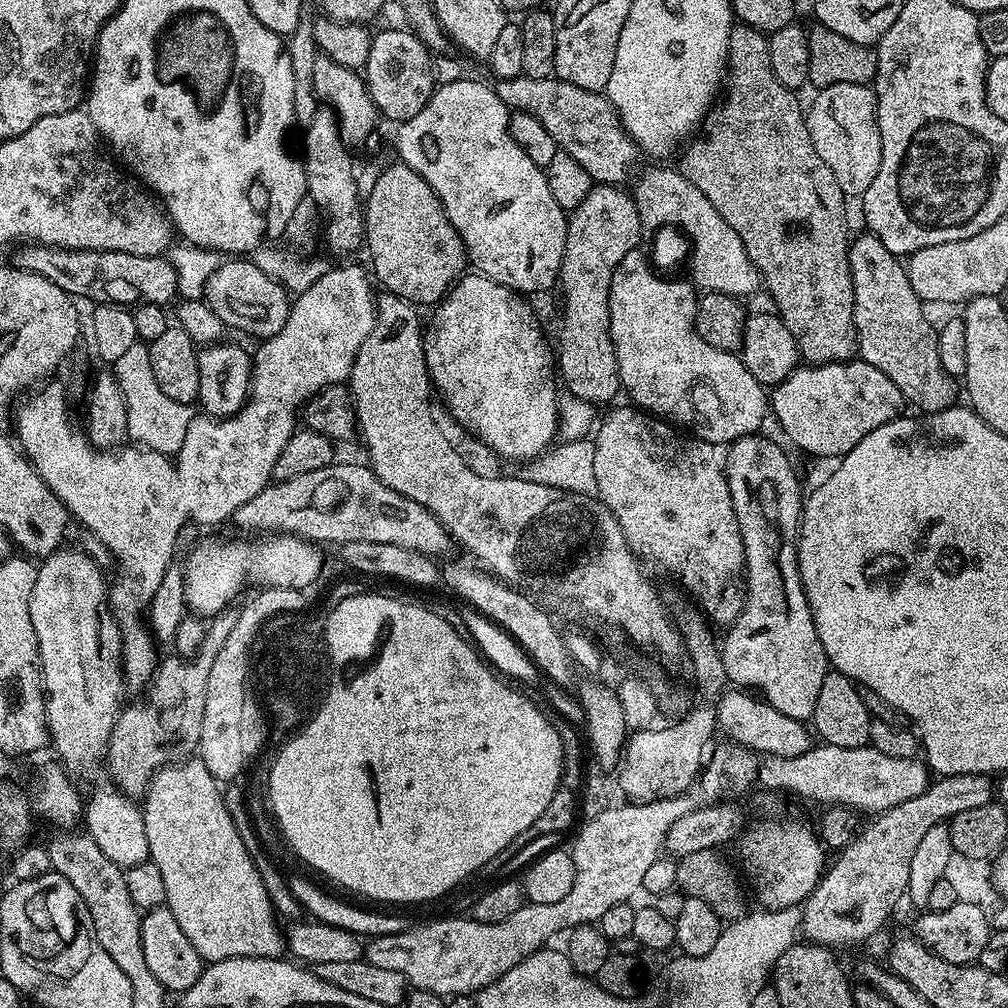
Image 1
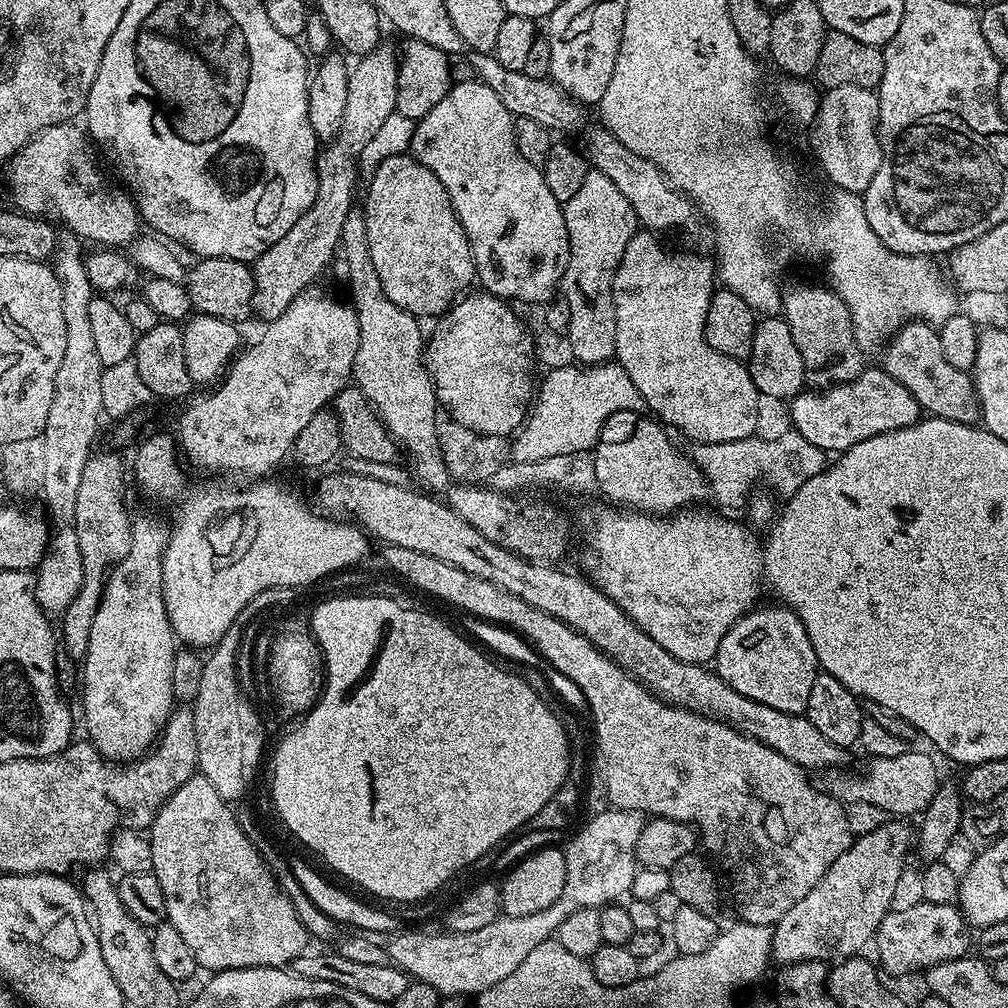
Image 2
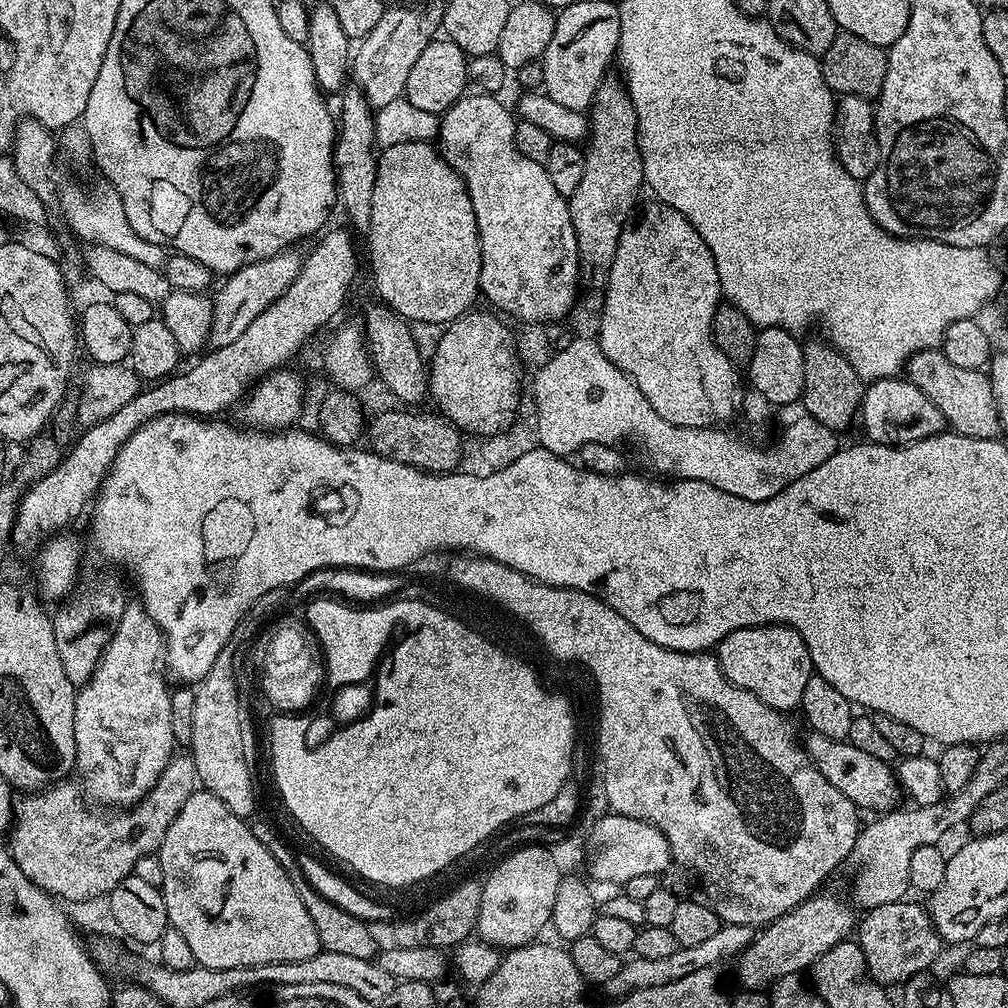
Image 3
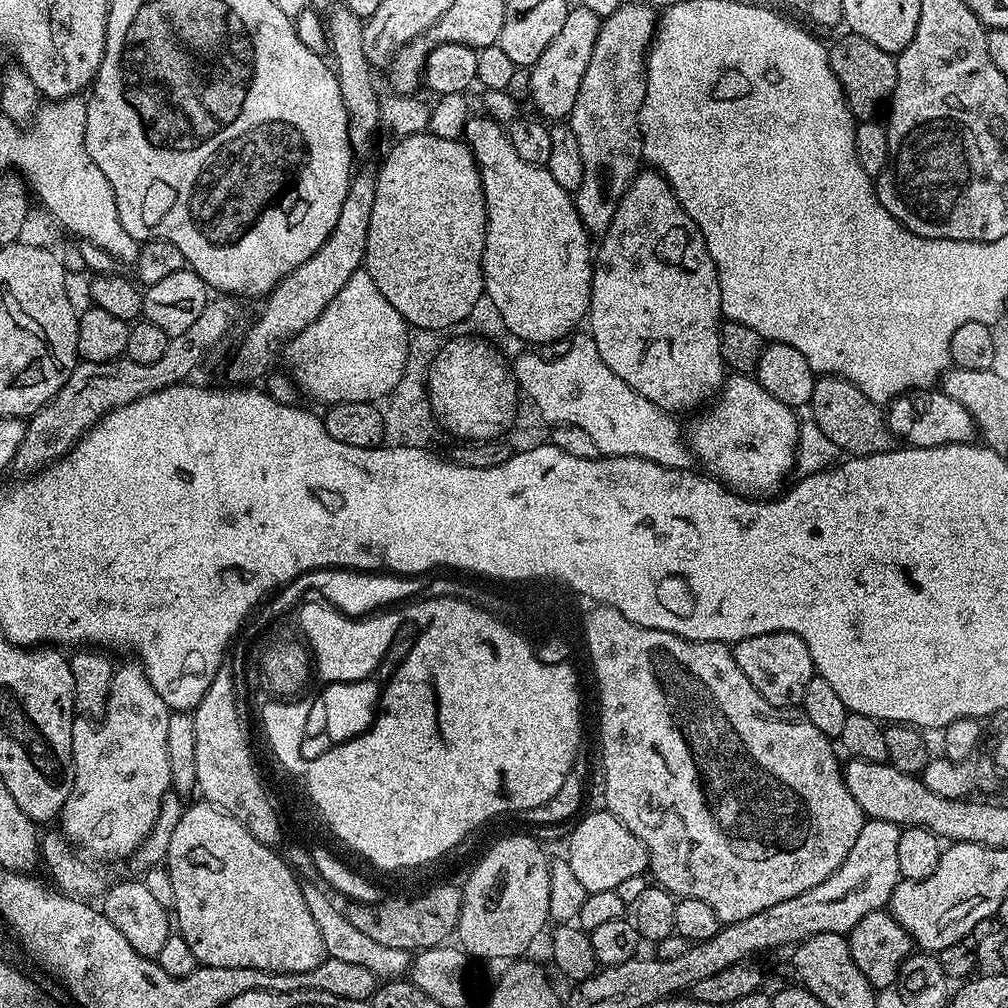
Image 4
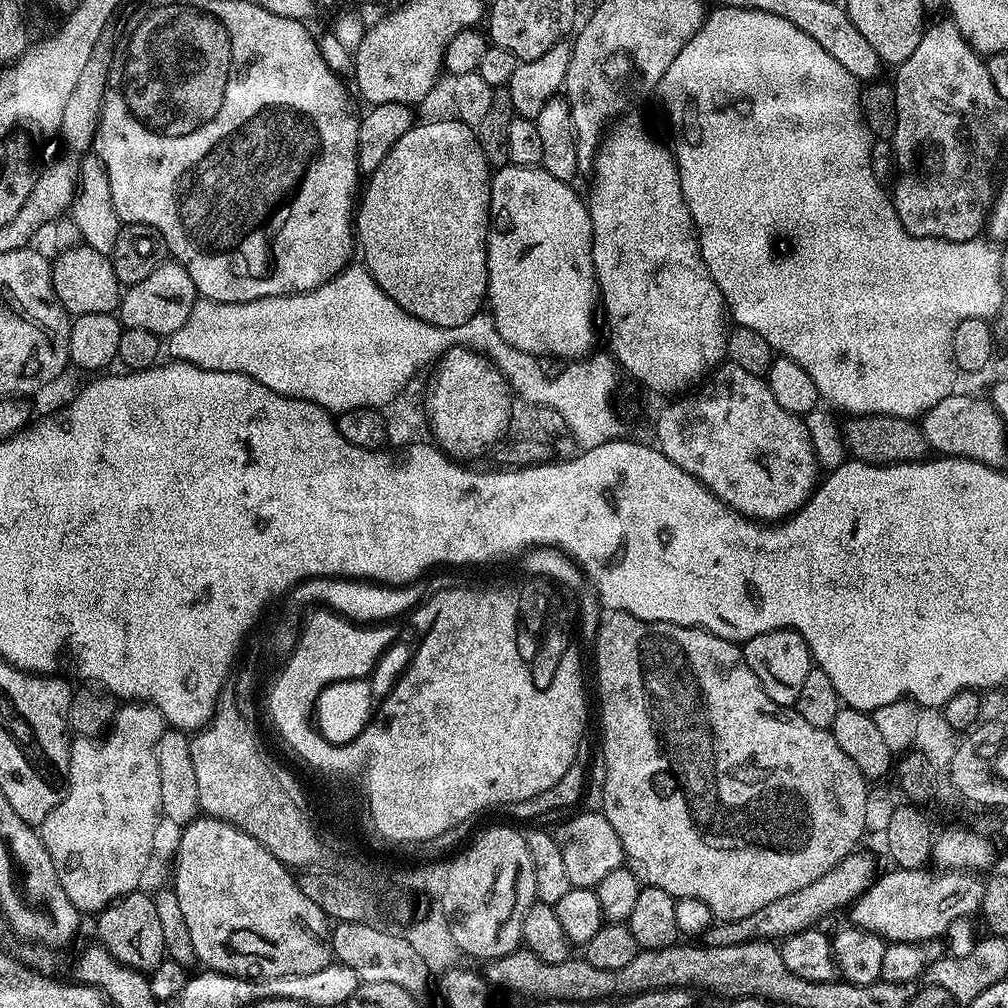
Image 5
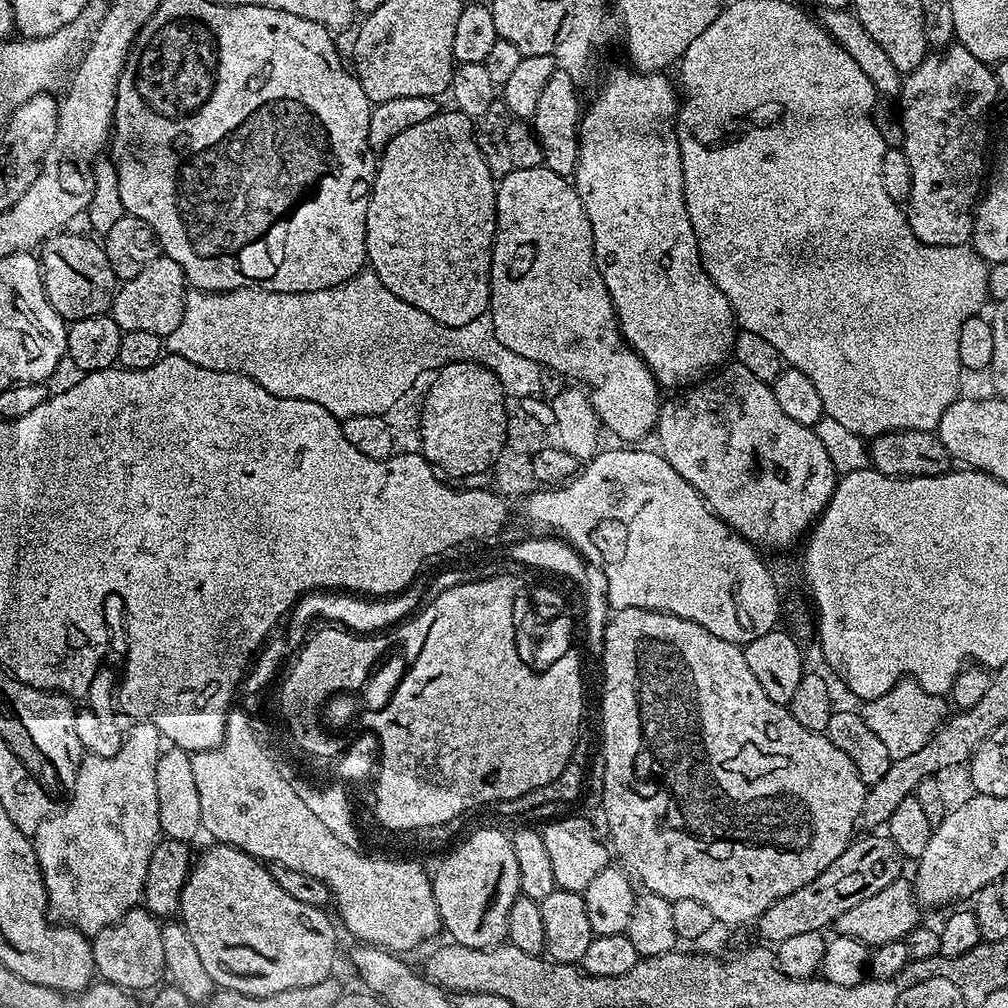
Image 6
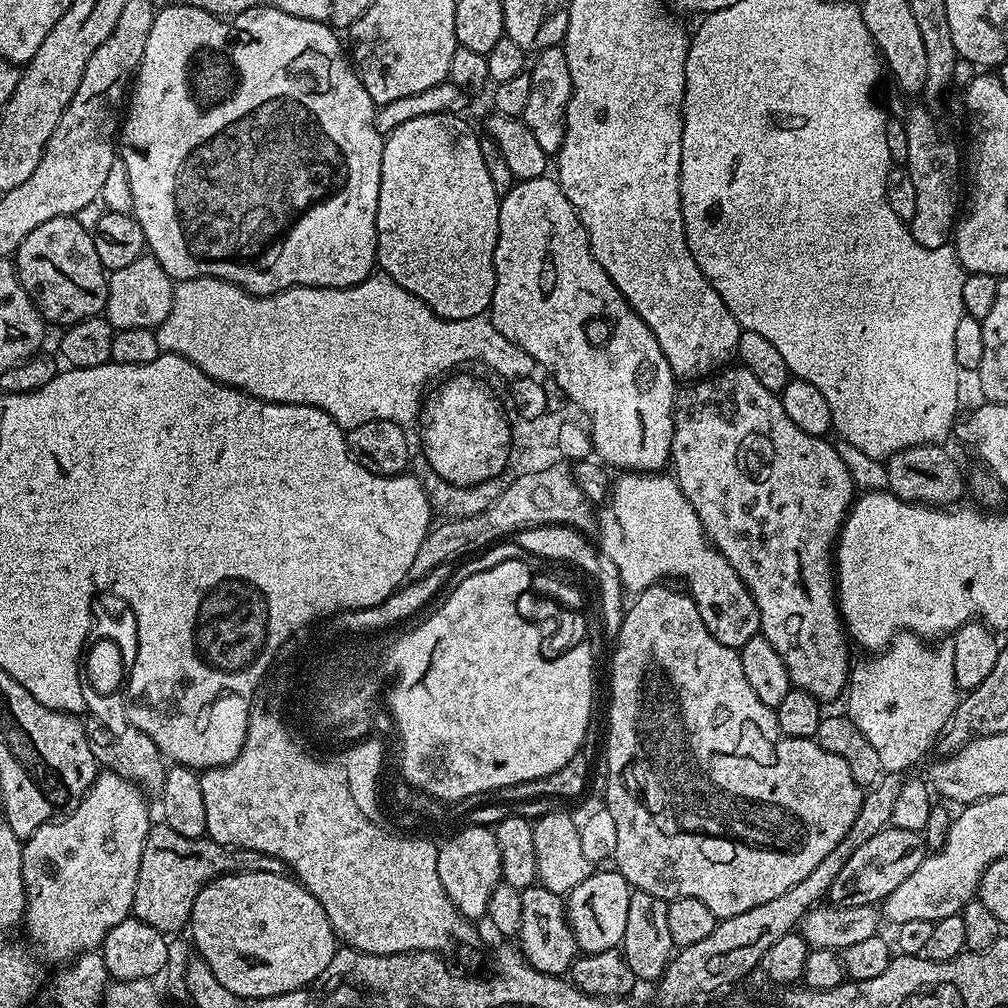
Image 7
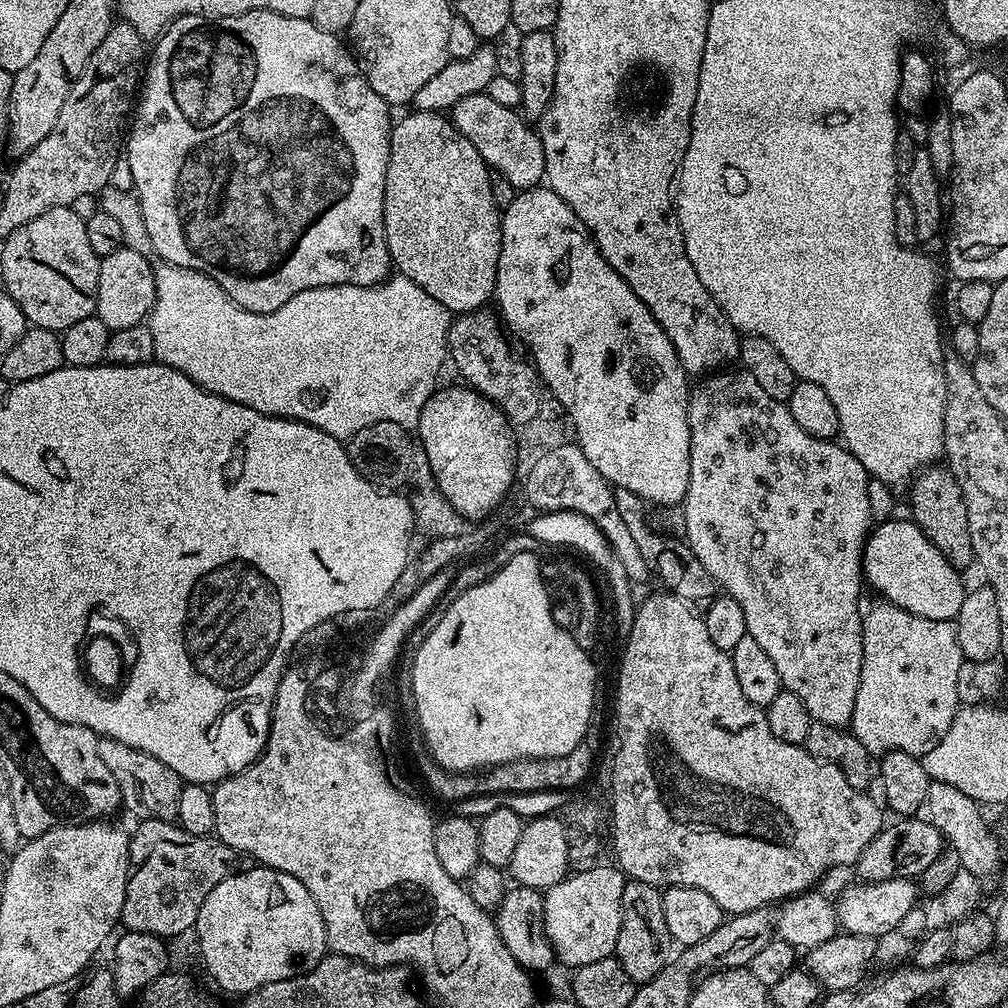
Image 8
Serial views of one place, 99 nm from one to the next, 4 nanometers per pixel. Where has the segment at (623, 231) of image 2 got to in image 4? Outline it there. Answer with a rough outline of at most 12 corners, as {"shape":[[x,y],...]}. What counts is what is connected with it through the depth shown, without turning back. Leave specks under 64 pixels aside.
{"shape":[[657,9],[605,15],[570,126],[603,237],[642,168]]}

